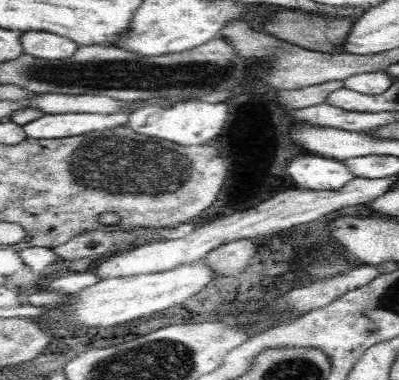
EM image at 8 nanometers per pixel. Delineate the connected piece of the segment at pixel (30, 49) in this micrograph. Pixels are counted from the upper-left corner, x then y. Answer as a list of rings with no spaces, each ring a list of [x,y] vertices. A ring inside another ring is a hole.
[[[24,31],[21,44],[26,55],[42,59],[68,59],[79,47],[70,38],[49,31]]]

